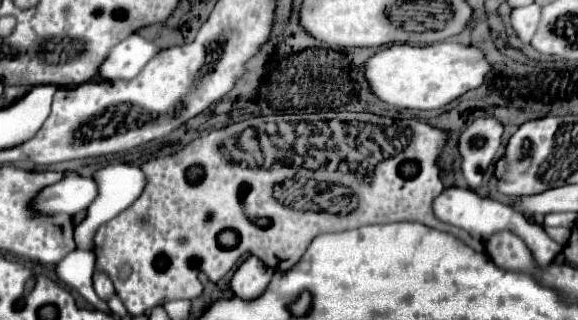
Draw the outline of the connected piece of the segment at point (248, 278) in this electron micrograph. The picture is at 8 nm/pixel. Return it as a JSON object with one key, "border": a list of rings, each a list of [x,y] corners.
{"border":[[[249,256],[235,272],[231,280],[231,288],[235,296],[241,300],[255,300],[255,296],[259,298],[267,288],[267,284],[271,282],[271,276],[273,276],[271,268],[267,268],[259,258]]]}

